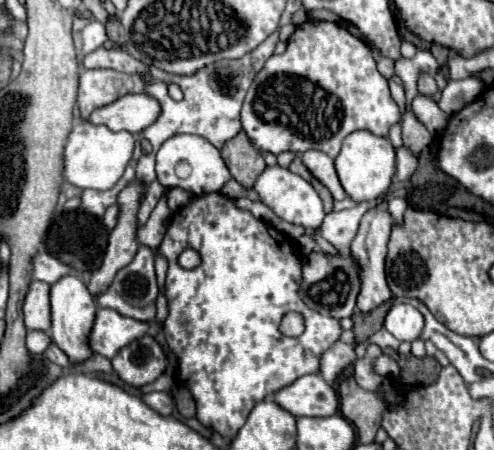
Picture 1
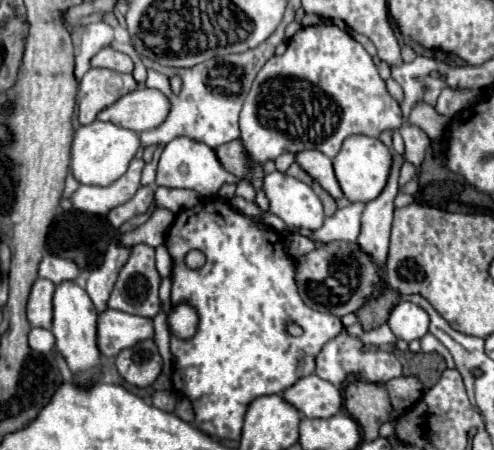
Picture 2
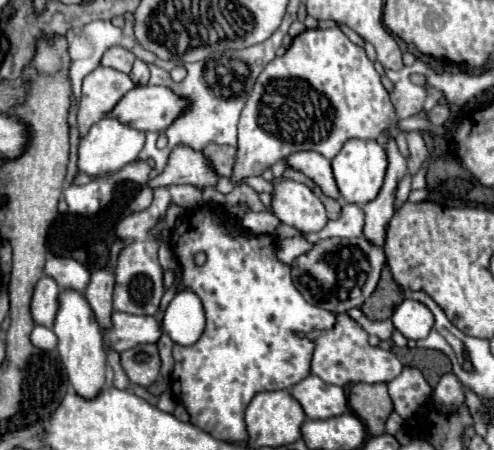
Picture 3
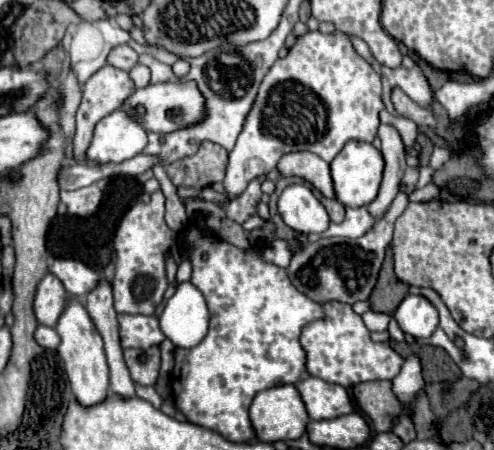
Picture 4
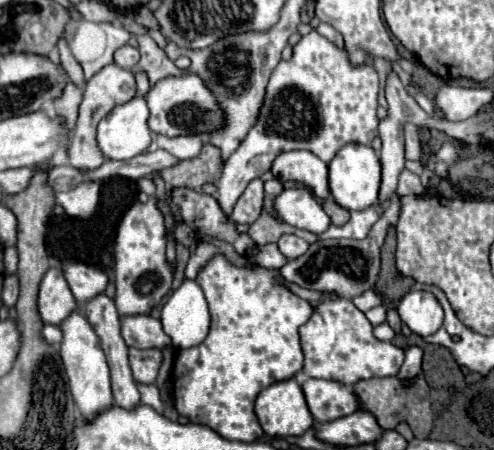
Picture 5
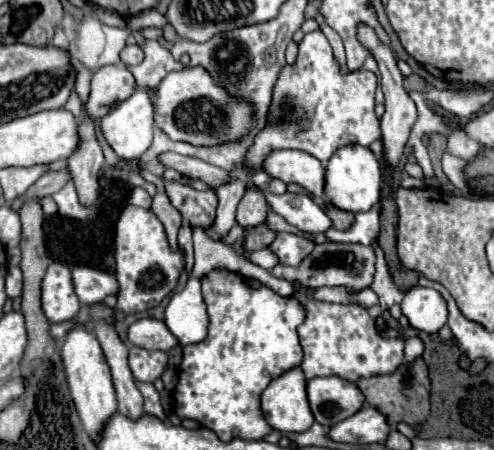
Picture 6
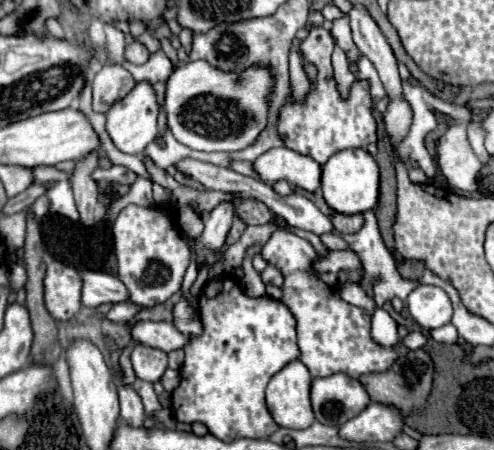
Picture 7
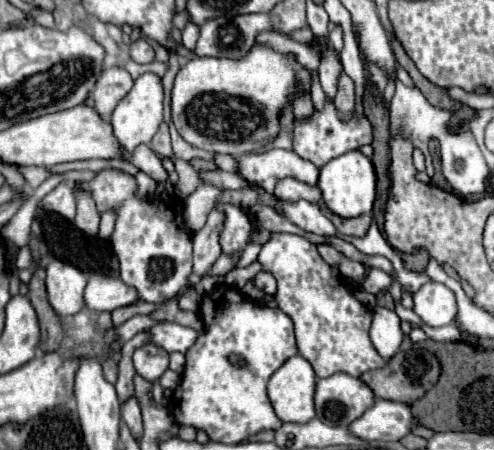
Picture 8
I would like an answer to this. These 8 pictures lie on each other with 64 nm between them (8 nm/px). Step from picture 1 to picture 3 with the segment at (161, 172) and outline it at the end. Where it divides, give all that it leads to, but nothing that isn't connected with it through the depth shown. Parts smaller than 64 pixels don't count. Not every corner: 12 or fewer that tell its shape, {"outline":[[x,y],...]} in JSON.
{"outline":[[180,146],[172,150],[162,174],[150,188],[172,184],[216,186],[202,152]]}

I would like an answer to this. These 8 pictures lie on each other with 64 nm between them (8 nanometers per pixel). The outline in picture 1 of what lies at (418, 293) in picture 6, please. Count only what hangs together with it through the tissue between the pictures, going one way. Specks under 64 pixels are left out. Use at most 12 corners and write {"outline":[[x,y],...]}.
{"outline":[[394,304],[384,326],[400,342],[424,330],[412,304]]}

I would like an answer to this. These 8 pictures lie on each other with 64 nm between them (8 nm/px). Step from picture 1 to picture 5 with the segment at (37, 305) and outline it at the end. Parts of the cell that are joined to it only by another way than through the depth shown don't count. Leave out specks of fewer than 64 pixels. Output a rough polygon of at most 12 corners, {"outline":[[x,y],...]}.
{"outline":[[60,266],[40,284],[44,324],[62,324],[76,300]]}

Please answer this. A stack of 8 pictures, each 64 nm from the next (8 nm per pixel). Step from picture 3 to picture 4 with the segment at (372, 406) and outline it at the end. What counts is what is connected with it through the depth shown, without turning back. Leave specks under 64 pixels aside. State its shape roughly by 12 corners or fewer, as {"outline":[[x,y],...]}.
{"outline":[[390,380],[352,388],[374,432],[390,432],[404,404]]}

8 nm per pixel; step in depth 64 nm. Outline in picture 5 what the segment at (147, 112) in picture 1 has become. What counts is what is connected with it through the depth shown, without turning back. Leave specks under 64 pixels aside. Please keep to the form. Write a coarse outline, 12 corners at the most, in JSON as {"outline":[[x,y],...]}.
{"outline":[[196,74],[162,78],[144,96],[150,130],[216,132],[224,110]]}

